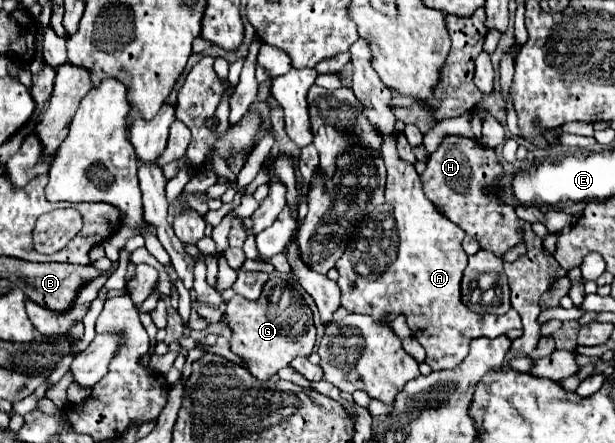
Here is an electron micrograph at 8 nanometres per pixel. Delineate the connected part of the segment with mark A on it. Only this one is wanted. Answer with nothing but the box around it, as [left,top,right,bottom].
[336,37,520,371]

